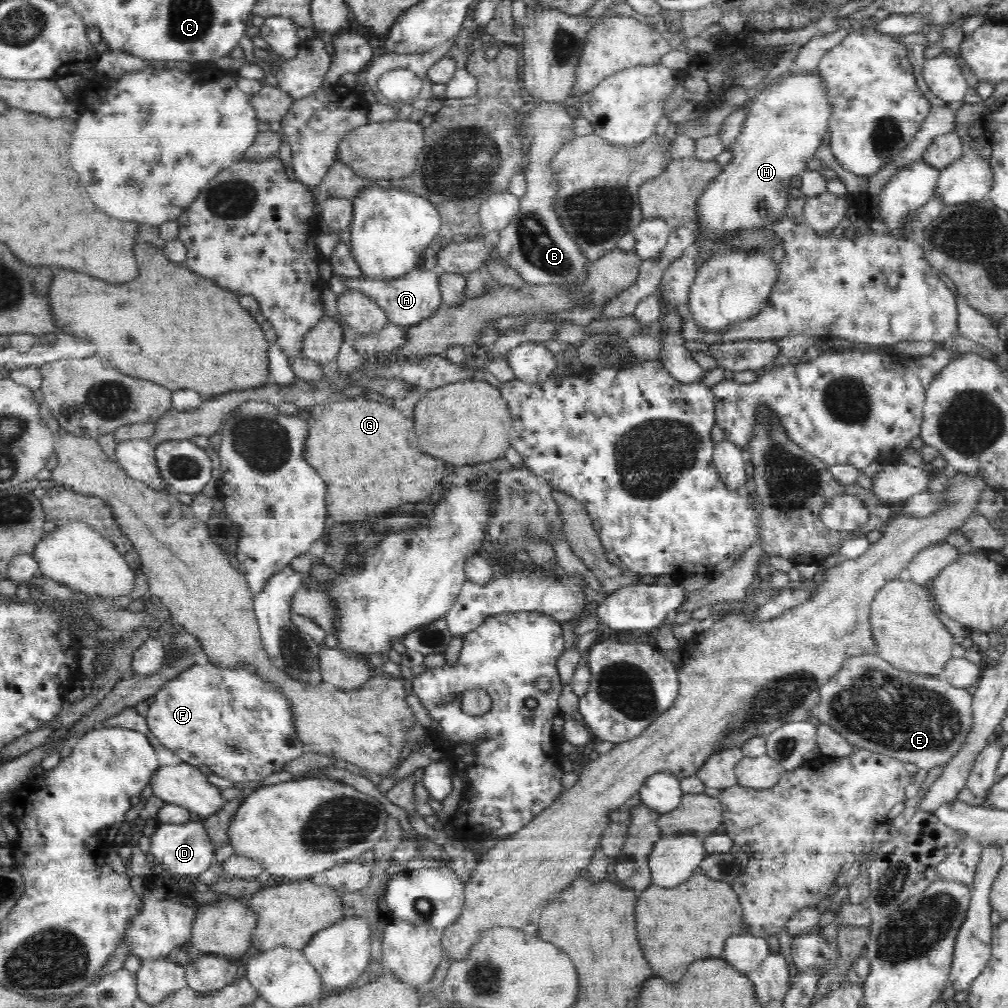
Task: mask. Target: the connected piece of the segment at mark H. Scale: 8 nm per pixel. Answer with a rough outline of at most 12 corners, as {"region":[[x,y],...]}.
{"region":[[817,70],[754,97],[698,198],[696,264],[770,229],[828,137]]}

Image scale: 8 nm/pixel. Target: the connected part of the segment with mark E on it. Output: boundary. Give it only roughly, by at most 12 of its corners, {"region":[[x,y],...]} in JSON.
{"region":[[852,656],[811,712],[922,770],[972,728],[972,691]]}

